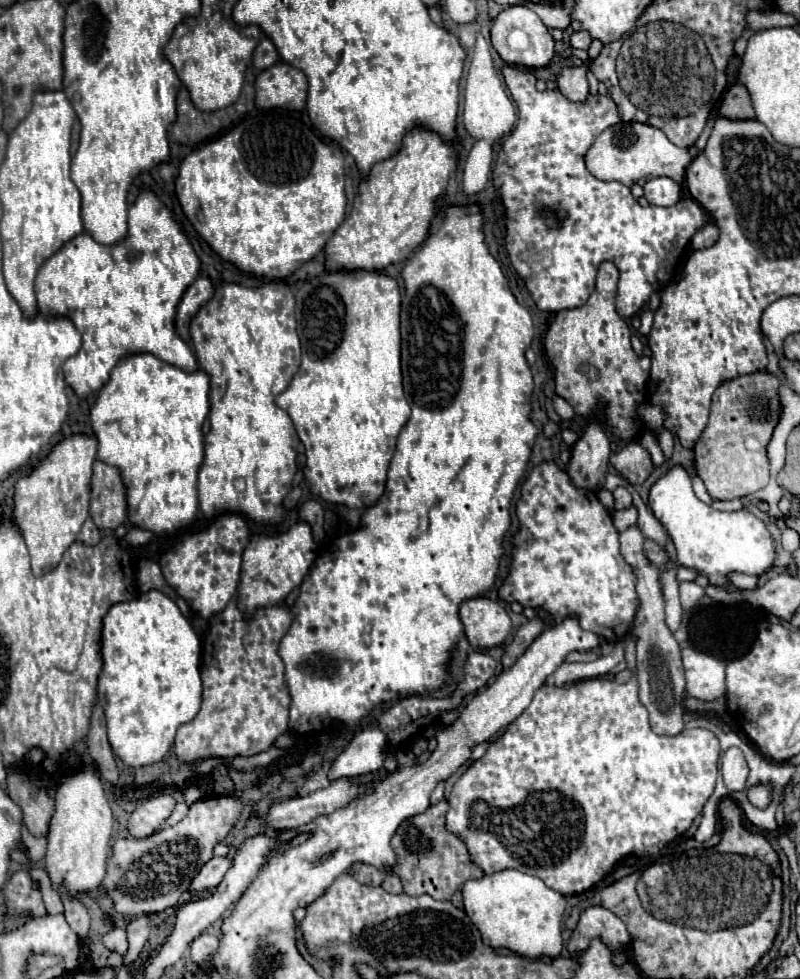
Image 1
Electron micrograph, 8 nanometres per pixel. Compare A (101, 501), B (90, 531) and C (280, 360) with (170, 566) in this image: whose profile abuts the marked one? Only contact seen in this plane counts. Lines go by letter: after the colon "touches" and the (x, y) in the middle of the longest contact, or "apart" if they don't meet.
A: apart
B: apart
C: touches (231, 513)

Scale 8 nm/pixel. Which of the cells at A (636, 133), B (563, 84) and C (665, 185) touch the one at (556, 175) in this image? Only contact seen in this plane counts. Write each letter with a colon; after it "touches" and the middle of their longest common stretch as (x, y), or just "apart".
A: touches (591, 172)
B: touches (568, 98)
C: touches (666, 206)

